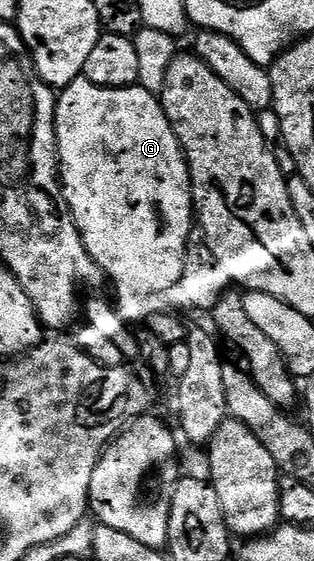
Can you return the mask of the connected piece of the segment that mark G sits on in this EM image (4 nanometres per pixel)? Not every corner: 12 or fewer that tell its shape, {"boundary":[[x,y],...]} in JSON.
{"boundary":[[157,94],[56,99],[64,201],[125,321],[182,279],[184,151]]}

